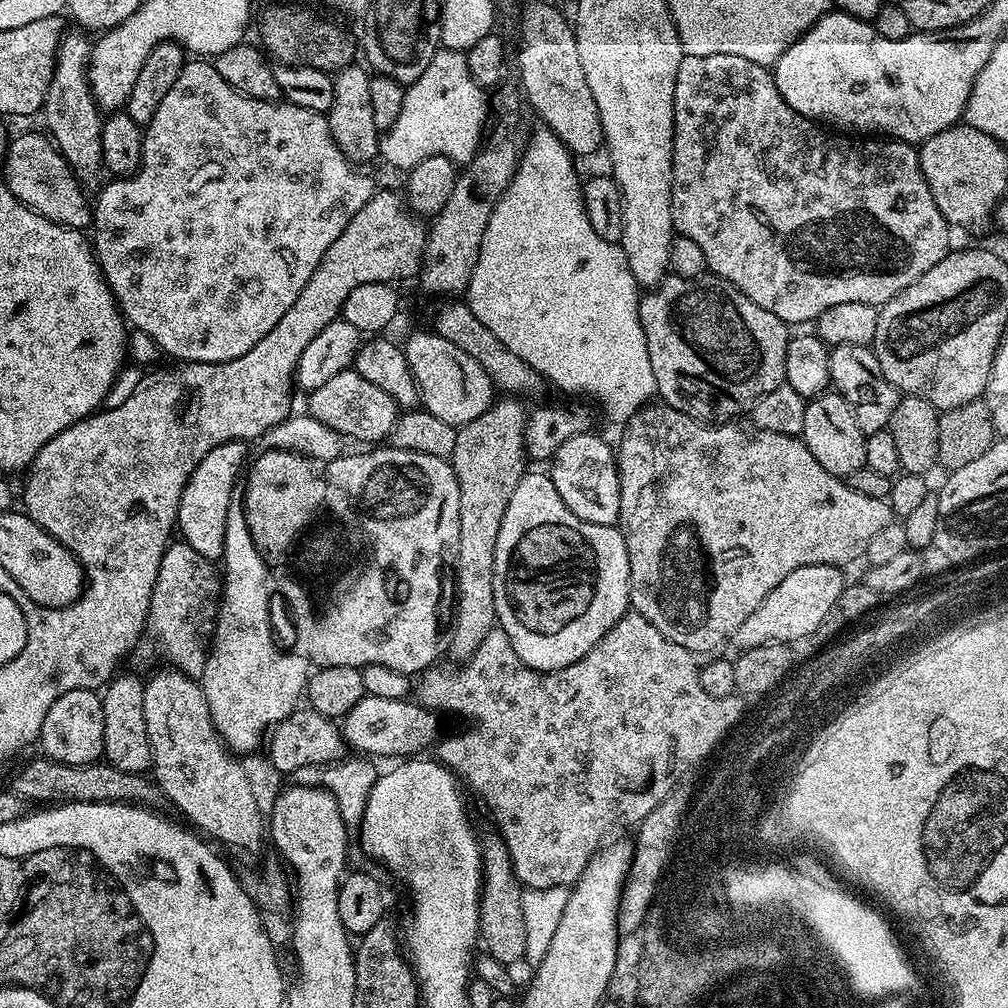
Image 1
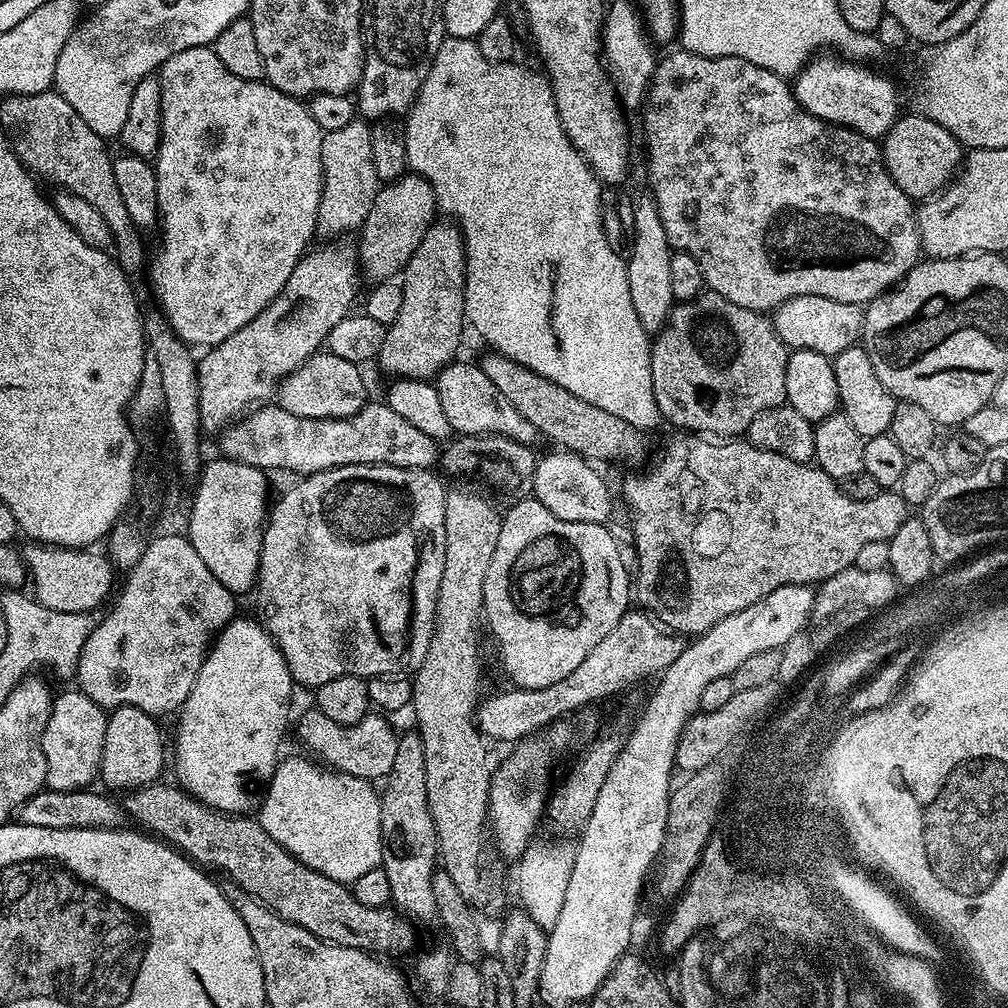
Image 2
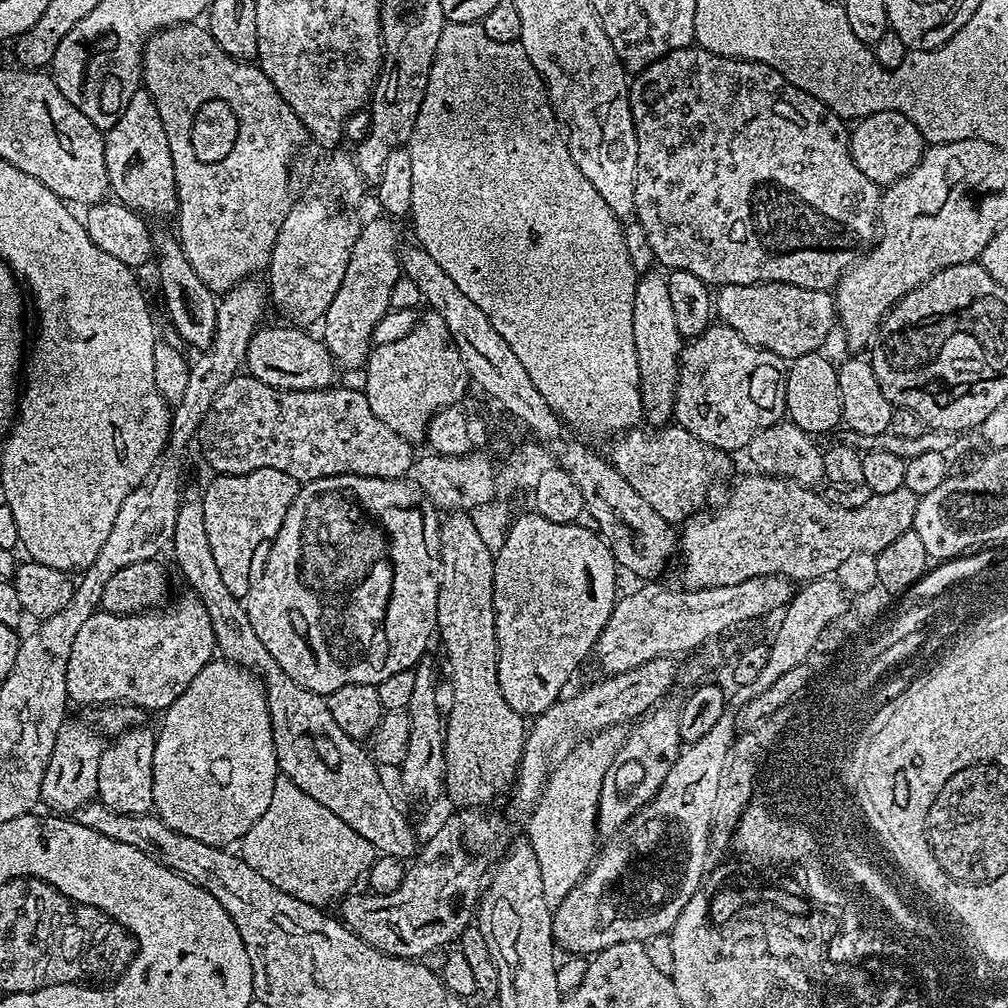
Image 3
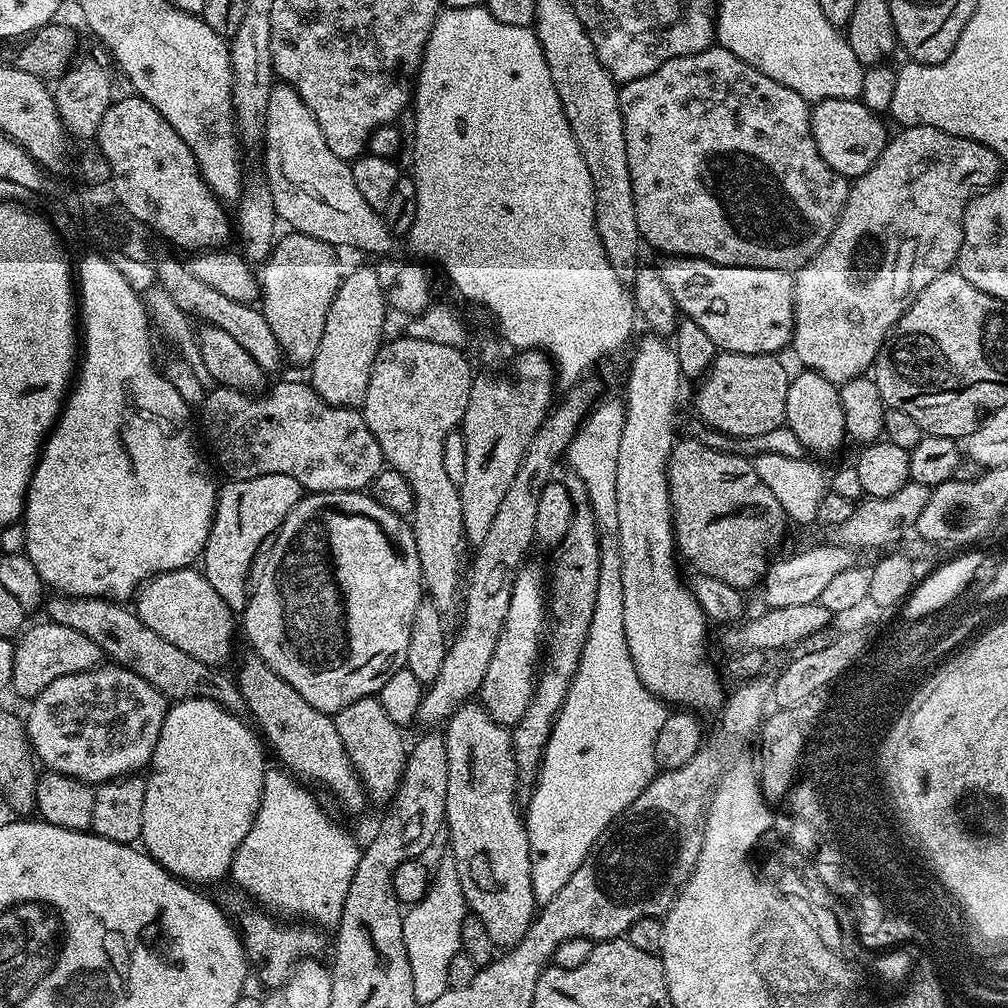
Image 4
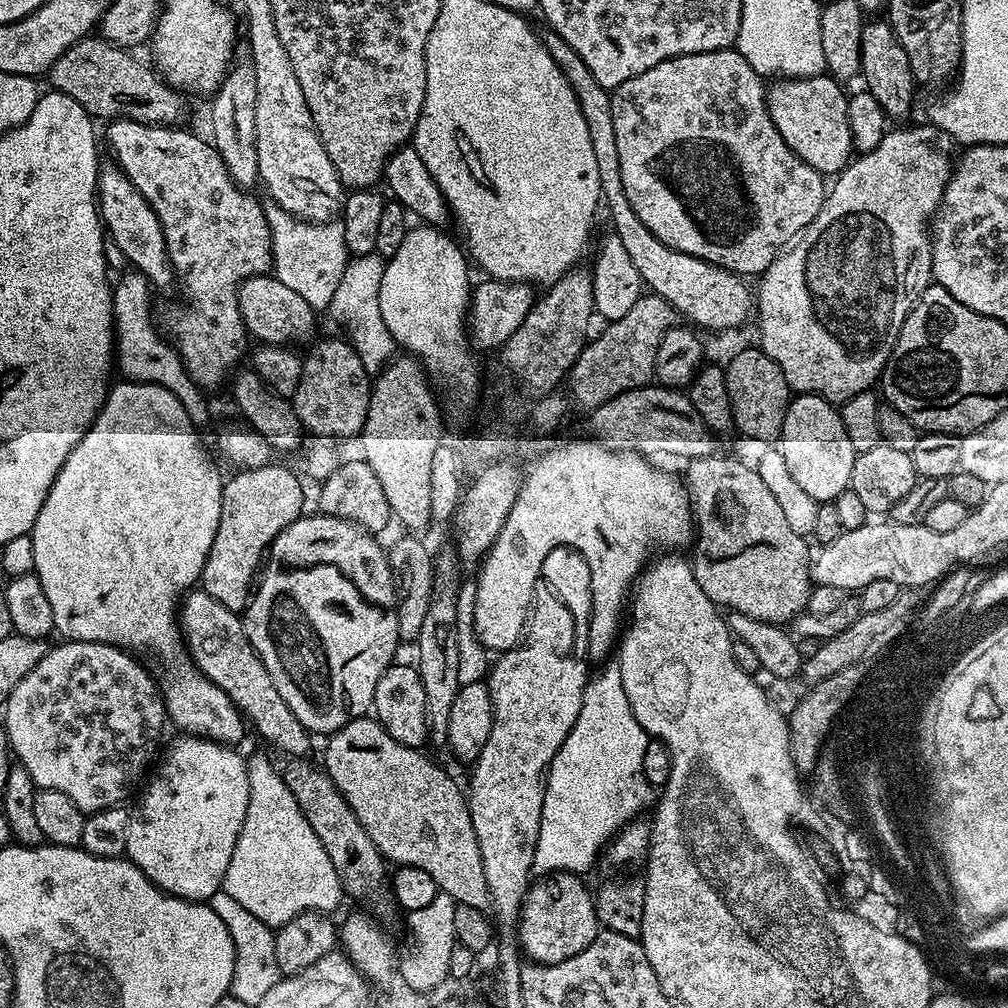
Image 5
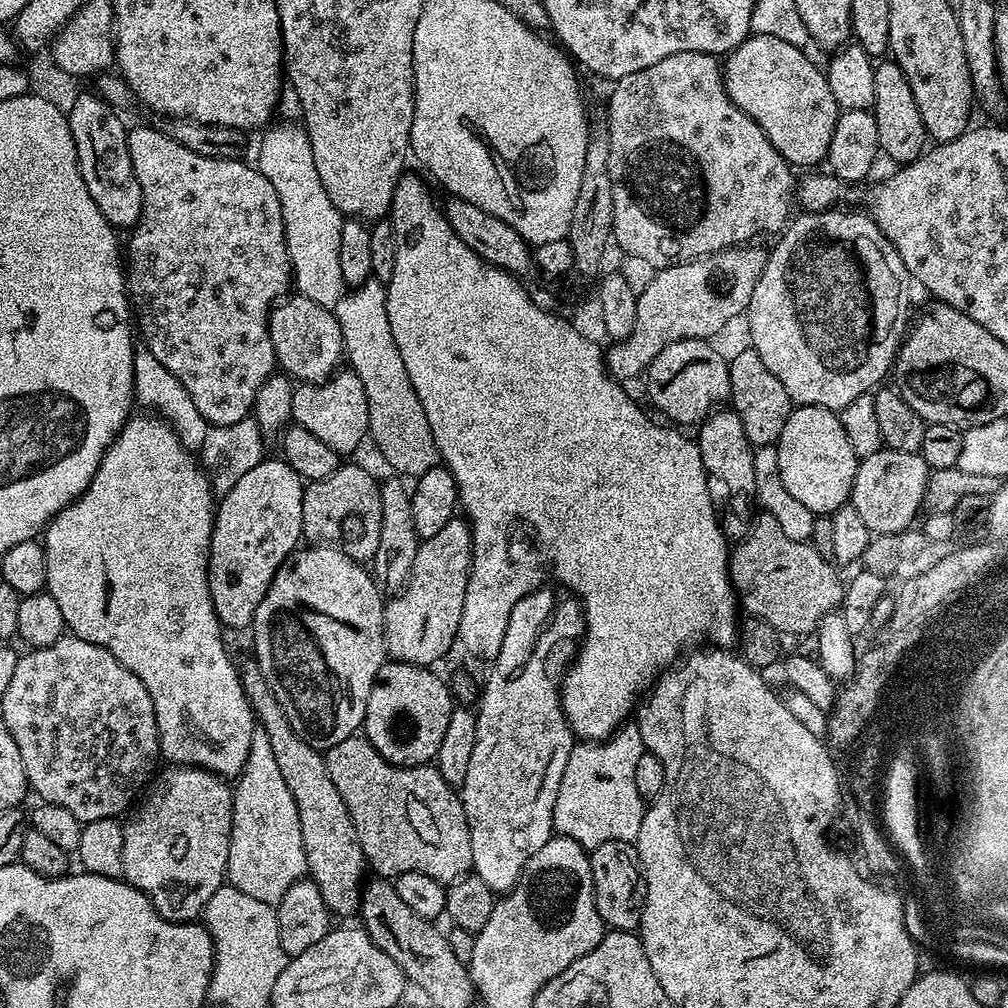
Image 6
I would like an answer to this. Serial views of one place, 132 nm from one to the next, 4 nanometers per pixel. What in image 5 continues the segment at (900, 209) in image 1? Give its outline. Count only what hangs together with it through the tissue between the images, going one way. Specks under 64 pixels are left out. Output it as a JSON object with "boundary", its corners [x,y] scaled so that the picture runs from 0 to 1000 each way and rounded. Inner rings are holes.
{"boundary":[[[726,48],[670,56],[661,62],[653,62],[653,65],[645,65],[645,69],[640,69],[638,73],[621,77],[621,81],[617,81],[617,85],[607,91],[607,112],[609,138],[613,140],[613,165],[617,165],[617,185],[621,188],[621,196],[625,196],[625,204],[629,204],[629,212],[637,216],[641,228],[645,228],[649,236],[677,252],[696,256],[702,262],[719,266],[721,270],[728,270],[731,274],[750,276],[804,224],[804,220],[808,220],[812,208],[815,208],[819,193],[818,176],[796,161],[796,157],[792,157],[792,153],[788,153],[788,149],[780,145],[776,133],[772,133],[772,125],[768,125],[762,112],[759,80],[744,65],[744,62],[740,62],[740,58],[736,58],[736,54]]]}

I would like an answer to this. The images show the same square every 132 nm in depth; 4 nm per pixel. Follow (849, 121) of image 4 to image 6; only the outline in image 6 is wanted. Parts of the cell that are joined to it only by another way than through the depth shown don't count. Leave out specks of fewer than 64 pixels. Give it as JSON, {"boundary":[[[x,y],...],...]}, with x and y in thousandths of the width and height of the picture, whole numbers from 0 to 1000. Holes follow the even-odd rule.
{"boundary":[[[746,34],[727,52],[721,53],[716,70],[718,88],[728,105],[732,105],[745,119],[752,121],[752,125],[756,125],[756,133],[764,137],[768,149],[772,149],[772,153],[776,153],[778,159],[791,168],[806,169],[809,168],[806,167],[809,163],[818,162],[823,149],[823,137],[827,137],[827,125],[835,108],[830,103],[827,93],[823,93],[823,81],[818,68],[814,64],[813,67],[798,51],[795,45],[776,42],[776,38]]]}

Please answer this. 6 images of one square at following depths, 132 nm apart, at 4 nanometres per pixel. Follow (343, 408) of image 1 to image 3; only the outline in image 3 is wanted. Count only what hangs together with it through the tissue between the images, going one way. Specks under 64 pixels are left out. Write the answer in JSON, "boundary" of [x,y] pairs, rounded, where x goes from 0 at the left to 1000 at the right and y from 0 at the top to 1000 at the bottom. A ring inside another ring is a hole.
{"boundary":[[[259,323],[248,335],[244,365],[249,373],[264,379],[264,383],[272,383],[276,387],[319,387],[330,384],[334,380],[335,362],[330,357],[320,336],[305,333],[298,323],[286,325],[265,325]]]}

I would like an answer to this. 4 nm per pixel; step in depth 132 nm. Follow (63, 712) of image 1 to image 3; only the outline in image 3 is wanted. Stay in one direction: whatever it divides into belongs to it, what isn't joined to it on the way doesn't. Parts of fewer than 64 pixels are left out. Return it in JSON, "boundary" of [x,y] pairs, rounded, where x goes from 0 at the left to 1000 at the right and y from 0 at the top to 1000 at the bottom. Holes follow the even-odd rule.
{"boundary":[[[65,716],[58,724],[46,768],[42,768],[40,792],[43,801],[56,808],[73,808],[95,794],[97,760],[101,737],[83,718]]]}

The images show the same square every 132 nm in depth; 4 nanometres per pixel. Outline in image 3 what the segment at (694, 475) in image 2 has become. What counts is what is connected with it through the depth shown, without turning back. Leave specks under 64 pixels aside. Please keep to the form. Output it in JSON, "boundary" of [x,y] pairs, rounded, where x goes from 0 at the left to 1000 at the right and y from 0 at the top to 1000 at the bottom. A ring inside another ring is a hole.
{"boundary":[[[745,470],[738,472],[726,484],[726,489],[722,492],[722,497],[711,506],[707,512],[698,512],[699,510],[690,510],[678,521],[677,527],[673,532],[673,548],[677,553],[679,551],[679,575],[684,584],[691,583],[712,583],[714,581],[732,581],[732,577],[740,577],[744,573],[753,571],[778,571],[781,575],[787,577],[801,577],[803,575],[813,575],[814,573],[824,572],[835,562],[836,556],[845,553],[846,550],[855,550],[856,548],[874,548],[887,534],[905,527],[907,518],[907,506],[909,505],[910,492],[903,485],[896,483],[887,486],[883,490],[865,491],[863,498],[859,502],[851,502],[847,506],[839,506],[835,502],[827,502],[823,497],[818,496],[813,487],[805,483],[790,480],[787,476],[776,476],[773,472],[759,472],[757,470]]]}

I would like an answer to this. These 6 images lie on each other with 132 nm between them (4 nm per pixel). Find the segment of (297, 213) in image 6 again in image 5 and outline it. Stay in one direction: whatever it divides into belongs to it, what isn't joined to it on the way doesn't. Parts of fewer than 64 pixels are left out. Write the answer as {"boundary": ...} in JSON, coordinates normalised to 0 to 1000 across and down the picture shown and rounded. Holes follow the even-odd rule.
{"boundary":[[[271,200],[263,205],[262,215],[270,233],[269,269],[276,280],[288,284],[288,288],[293,288],[299,296],[304,296],[310,306],[325,308],[331,288],[334,287],[347,257],[340,221],[313,222],[311,218],[298,218]]]}

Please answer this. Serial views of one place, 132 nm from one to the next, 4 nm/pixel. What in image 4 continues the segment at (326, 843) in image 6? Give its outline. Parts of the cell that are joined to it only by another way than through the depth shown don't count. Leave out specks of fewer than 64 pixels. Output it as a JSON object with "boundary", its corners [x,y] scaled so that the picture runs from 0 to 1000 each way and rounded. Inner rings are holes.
{"boundary":[[[193,563],[169,565],[146,575],[133,592],[133,606],[153,629],[165,633],[165,637],[188,649],[188,653],[196,653],[196,657],[218,663],[230,651],[230,634],[234,627],[236,631],[235,616],[230,616],[232,608],[216,593],[216,585],[208,581],[201,566]]]}

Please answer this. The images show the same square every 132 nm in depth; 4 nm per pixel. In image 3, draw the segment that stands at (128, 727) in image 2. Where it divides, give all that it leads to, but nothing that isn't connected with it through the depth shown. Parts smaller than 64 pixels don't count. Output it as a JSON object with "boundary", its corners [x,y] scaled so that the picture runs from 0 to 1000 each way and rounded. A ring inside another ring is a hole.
{"boundary":[[[147,720],[128,722],[114,731],[111,739],[99,748],[97,784],[95,794],[109,800],[117,808],[146,810],[152,805],[153,796],[153,740],[155,726]]]}

